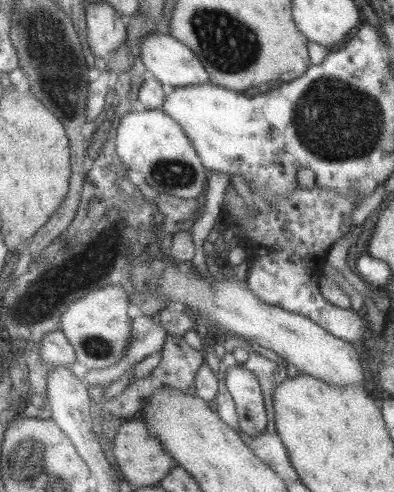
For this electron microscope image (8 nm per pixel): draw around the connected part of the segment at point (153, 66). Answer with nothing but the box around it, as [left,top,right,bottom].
[141,33,208,89]

